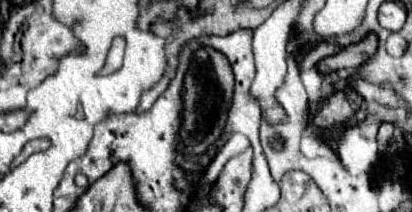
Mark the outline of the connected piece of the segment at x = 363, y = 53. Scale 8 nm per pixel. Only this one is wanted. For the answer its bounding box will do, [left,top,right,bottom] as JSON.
[317,33,377,71]

